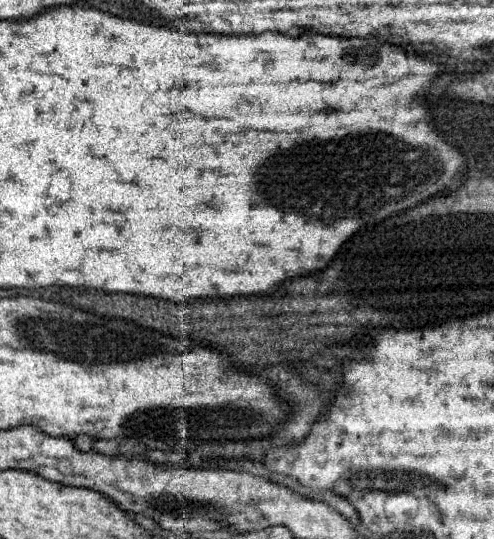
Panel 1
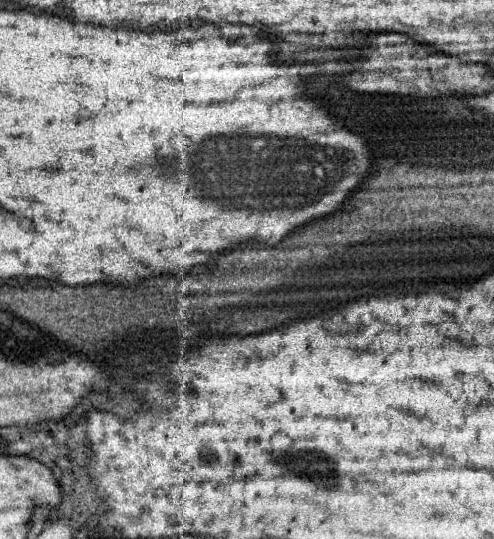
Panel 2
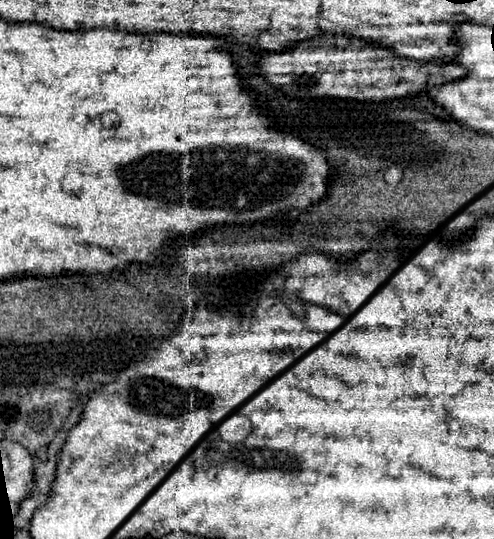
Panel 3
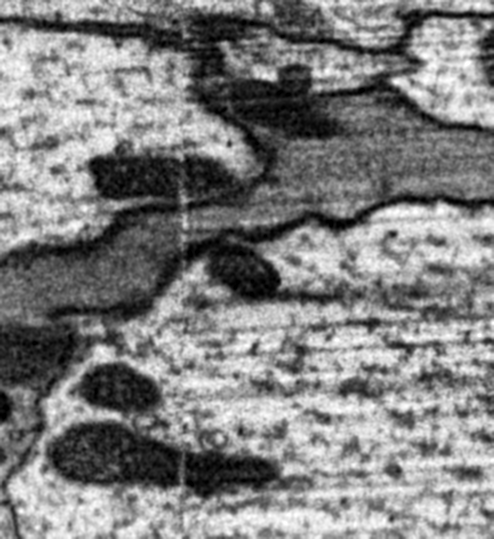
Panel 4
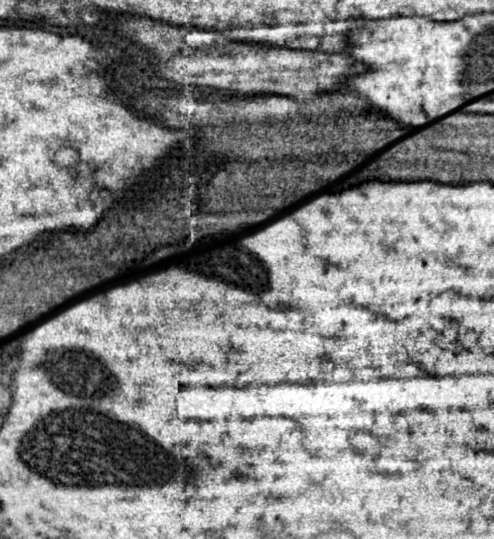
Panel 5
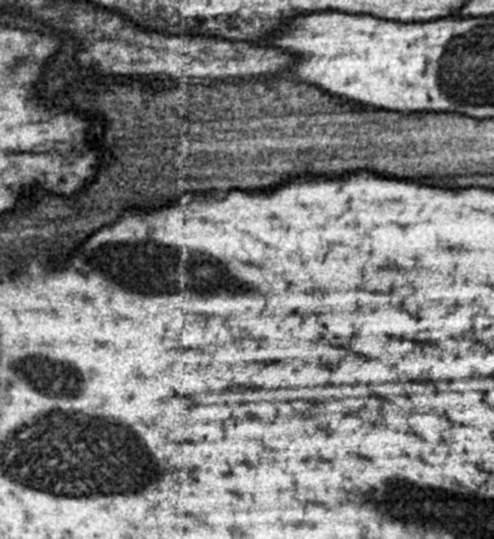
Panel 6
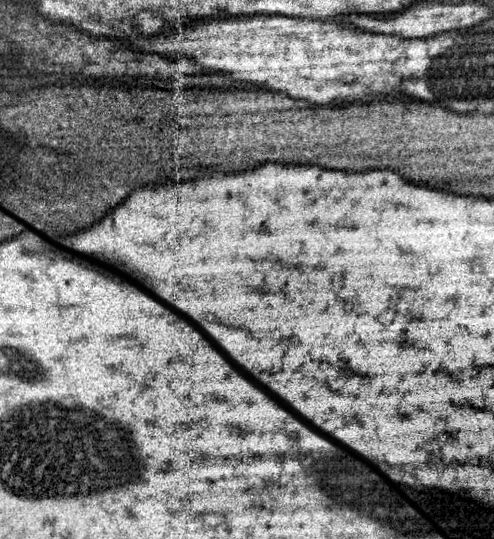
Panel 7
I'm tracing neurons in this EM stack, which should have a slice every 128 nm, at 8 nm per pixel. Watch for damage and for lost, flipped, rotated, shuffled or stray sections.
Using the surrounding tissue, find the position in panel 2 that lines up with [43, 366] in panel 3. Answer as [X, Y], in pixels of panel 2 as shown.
[38, 360]

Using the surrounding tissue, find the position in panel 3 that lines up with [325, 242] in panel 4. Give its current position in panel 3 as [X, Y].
[332, 250]

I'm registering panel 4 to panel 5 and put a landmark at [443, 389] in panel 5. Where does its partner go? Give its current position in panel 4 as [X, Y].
[446, 396]

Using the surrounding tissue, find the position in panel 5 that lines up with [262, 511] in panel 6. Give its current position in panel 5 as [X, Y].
[259, 504]

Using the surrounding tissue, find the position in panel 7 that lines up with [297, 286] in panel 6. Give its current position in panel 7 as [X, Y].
[290, 295]

